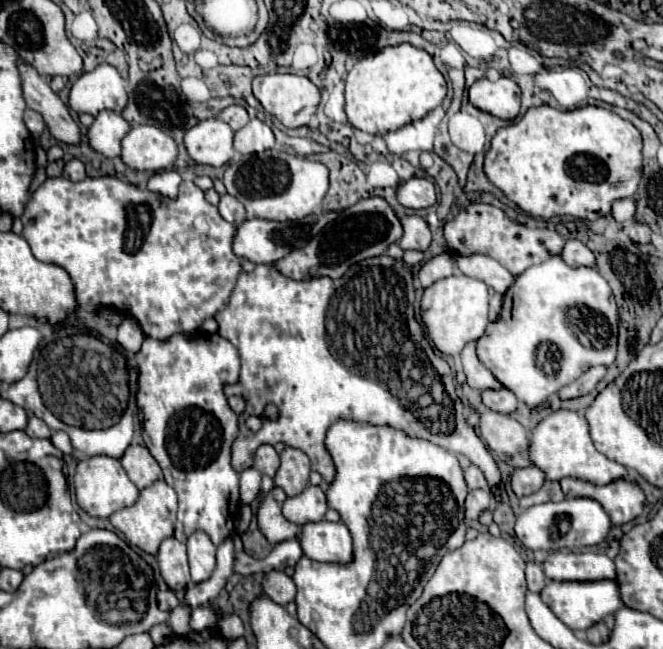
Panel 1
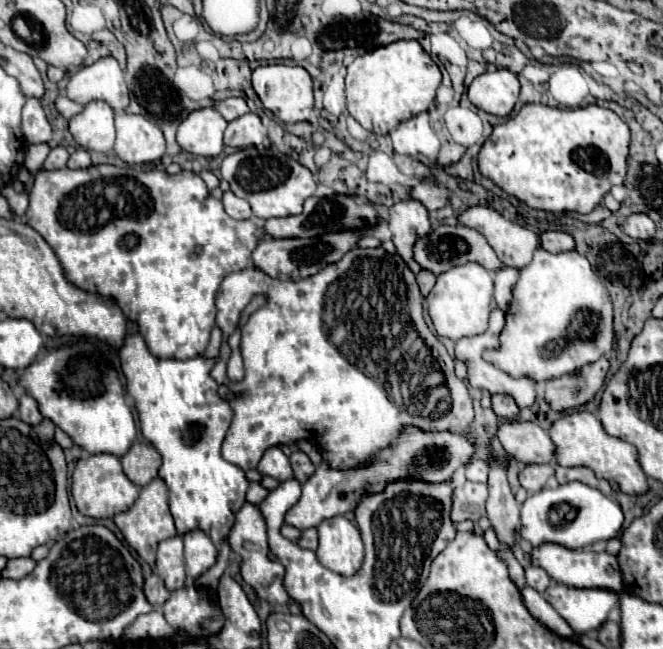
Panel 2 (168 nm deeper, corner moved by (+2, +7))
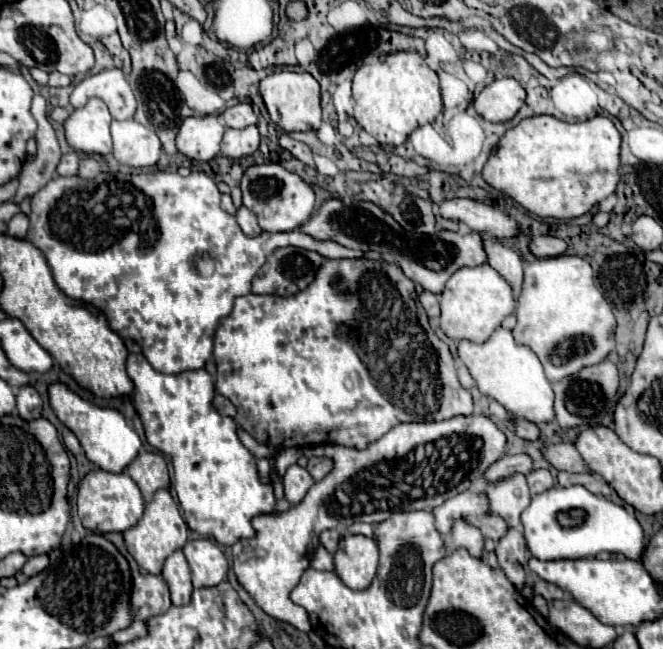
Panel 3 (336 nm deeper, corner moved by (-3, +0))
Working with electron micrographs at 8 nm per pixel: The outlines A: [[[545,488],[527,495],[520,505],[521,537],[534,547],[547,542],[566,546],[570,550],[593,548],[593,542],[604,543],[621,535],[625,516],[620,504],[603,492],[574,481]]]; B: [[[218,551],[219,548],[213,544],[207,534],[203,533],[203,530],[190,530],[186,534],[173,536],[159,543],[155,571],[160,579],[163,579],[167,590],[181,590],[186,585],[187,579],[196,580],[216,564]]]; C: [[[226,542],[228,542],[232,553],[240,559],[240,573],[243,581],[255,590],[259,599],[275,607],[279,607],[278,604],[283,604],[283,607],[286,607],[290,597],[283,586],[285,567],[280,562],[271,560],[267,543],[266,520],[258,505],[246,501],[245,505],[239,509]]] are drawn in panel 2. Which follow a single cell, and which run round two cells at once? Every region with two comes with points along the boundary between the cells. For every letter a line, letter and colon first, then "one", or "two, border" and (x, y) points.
A: one
B: two, border (181, 536), (185, 576), (187, 578)
C: one

